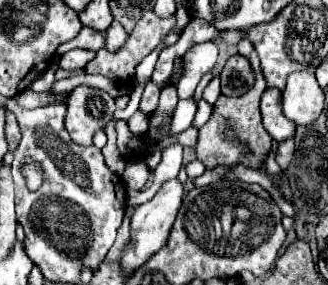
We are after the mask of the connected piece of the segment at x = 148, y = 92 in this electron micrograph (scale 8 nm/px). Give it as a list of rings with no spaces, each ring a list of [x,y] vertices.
[[[148,81],[146,87],[144,87],[144,93],[142,93],[142,99],[140,99],[140,111],[146,117],[150,117],[150,113],[156,111],[156,107],[158,107],[158,95],[160,95],[160,87],[154,85],[152,81]]]

